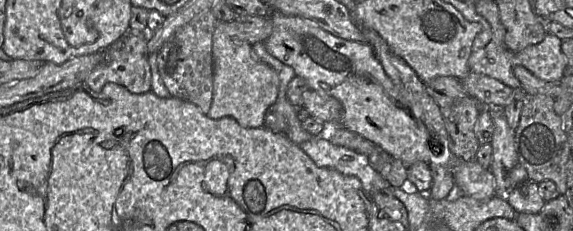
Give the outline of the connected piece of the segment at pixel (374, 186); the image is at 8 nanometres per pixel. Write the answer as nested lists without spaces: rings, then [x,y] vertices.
[[[312,137],[297,144],[318,167],[334,169],[347,176],[358,178],[368,195],[394,188],[374,170],[368,158],[346,147],[333,144],[323,137]]]

